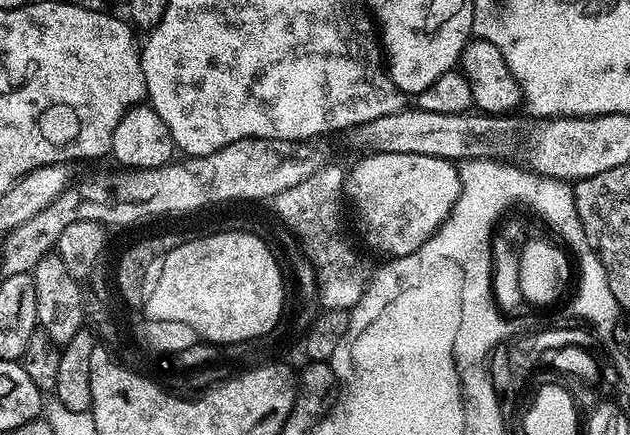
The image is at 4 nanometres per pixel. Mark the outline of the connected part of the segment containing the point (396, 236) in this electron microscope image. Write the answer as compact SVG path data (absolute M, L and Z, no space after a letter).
M365 153L352 168L348 168L343 191L356 200L360 234L364 246L385 255L389 259L398 259L410 255L419 245L426 243L441 228L441 222L449 215L461 192L461 175L450 160L437 156L423 156L419 153Z

